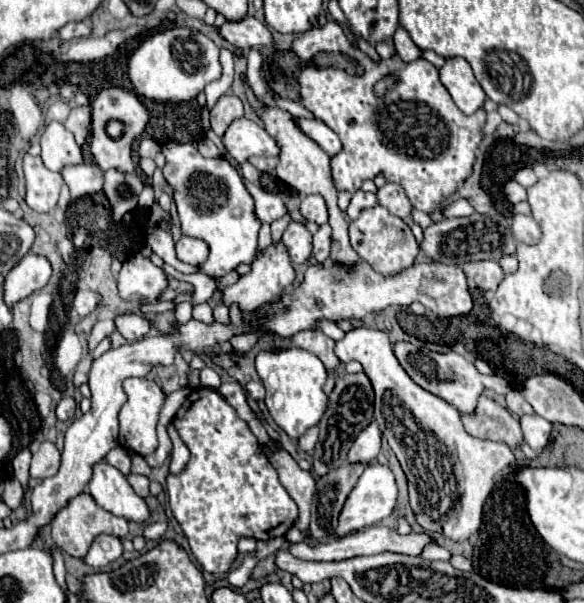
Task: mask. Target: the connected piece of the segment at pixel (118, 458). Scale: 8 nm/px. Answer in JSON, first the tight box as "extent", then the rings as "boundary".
{"extent":[105,447,131,475],"boundary":[[[121,447],[111,449],[111,451],[107,453],[105,461],[107,461],[109,465],[117,467],[117,469],[119,469],[123,475],[129,475],[129,471],[131,471],[131,459],[127,457],[127,453],[125,453]]]}

